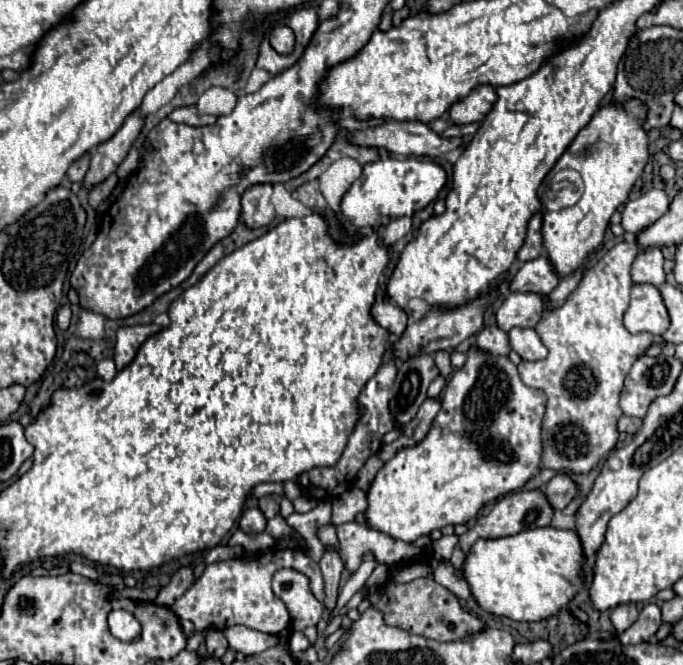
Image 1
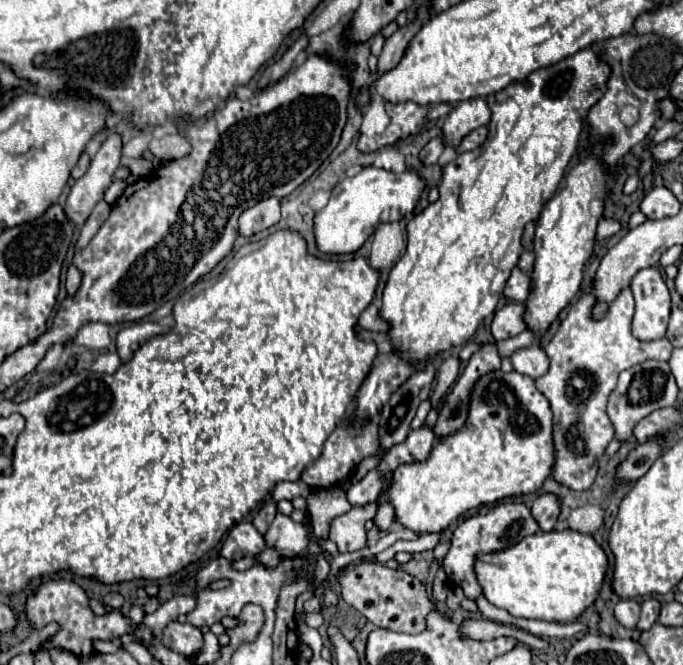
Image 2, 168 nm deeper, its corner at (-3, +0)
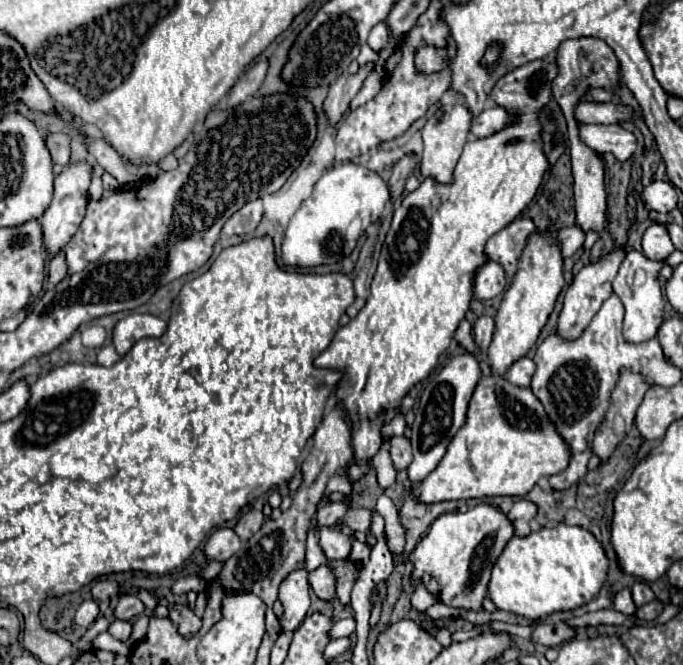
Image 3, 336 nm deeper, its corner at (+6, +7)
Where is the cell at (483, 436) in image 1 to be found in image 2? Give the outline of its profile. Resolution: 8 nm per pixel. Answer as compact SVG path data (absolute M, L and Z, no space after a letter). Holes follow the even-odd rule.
M515 371L487 373L473 387L471 409L465 427L455 435L437 439L425 463L399 465L395 469L393 485L383 491L381 501L393 503L397 521L403 523L407 529L415 533L439 533L467 509L495 503L505 497L537 493L553 471L555 449L551 427L553 415L549 401L537 391L535 381L531 377L525 377Z

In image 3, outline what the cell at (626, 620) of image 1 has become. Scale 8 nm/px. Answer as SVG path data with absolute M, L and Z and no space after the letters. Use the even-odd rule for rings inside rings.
M628 588L620 590L616 596L614 596L614 608L618 612L624 612L624 614L634 614L636 612L636 606L632 602L632 594Z

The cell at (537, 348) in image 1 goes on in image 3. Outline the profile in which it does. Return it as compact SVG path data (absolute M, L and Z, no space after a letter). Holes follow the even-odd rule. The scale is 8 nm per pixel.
M522 356L508 368L506 378L516 386L530 386L530 378L532 378L534 370L536 370L534 360L528 356Z

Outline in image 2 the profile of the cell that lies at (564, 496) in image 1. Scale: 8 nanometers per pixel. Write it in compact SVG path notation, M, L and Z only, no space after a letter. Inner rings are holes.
M545 493L545 495L539 495L535 499L535 503L531 505L531 513L533 513L533 519L537 521L539 529L541 531L553 531L553 525L557 521L557 515L559 515L559 501L555 495L551 493Z

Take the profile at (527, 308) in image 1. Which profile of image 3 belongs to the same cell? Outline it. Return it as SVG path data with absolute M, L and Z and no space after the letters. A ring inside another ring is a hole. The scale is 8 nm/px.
M480 316L476 320L476 324L474 324L474 340L482 350L486 350L490 346L494 330L496 330L496 322L494 322L492 316Z

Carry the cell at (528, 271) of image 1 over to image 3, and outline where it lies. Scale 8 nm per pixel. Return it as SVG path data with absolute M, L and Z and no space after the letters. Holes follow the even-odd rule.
M486 262L476 272L476 298L490 300L502 294L506 288L506 272L498 262Z

